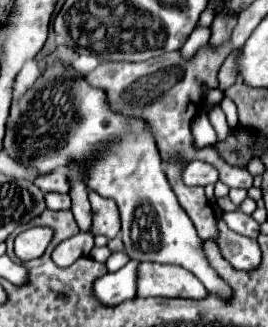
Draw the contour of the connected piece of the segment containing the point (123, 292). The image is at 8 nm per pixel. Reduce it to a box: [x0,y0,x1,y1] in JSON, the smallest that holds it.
[93,260,137,306]

